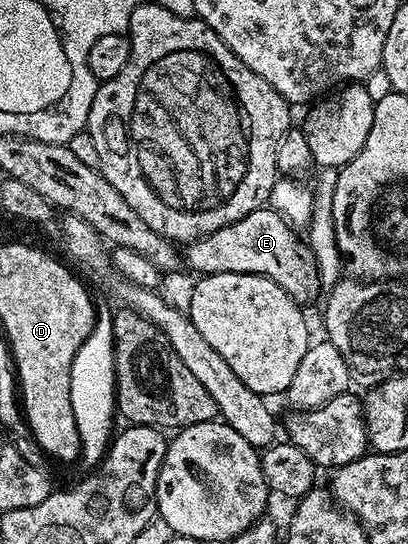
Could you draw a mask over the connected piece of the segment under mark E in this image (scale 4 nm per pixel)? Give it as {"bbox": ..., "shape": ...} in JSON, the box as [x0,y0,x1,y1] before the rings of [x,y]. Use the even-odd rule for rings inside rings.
{"bbox":[186,205,322,305],"shape":[[[265,205],[254,213],[246,213],[246,217],[187,244],[186,263],[189,268],[200,271],[196,273],[201,276],[218,273],[261,275],[277,283],[297,303],[307,305],[316,298],[321,298],[322,280],[314,253],[308,248],[307,242],[296,235],[299,235],[297,228],[273,211],[271,206]]]}

